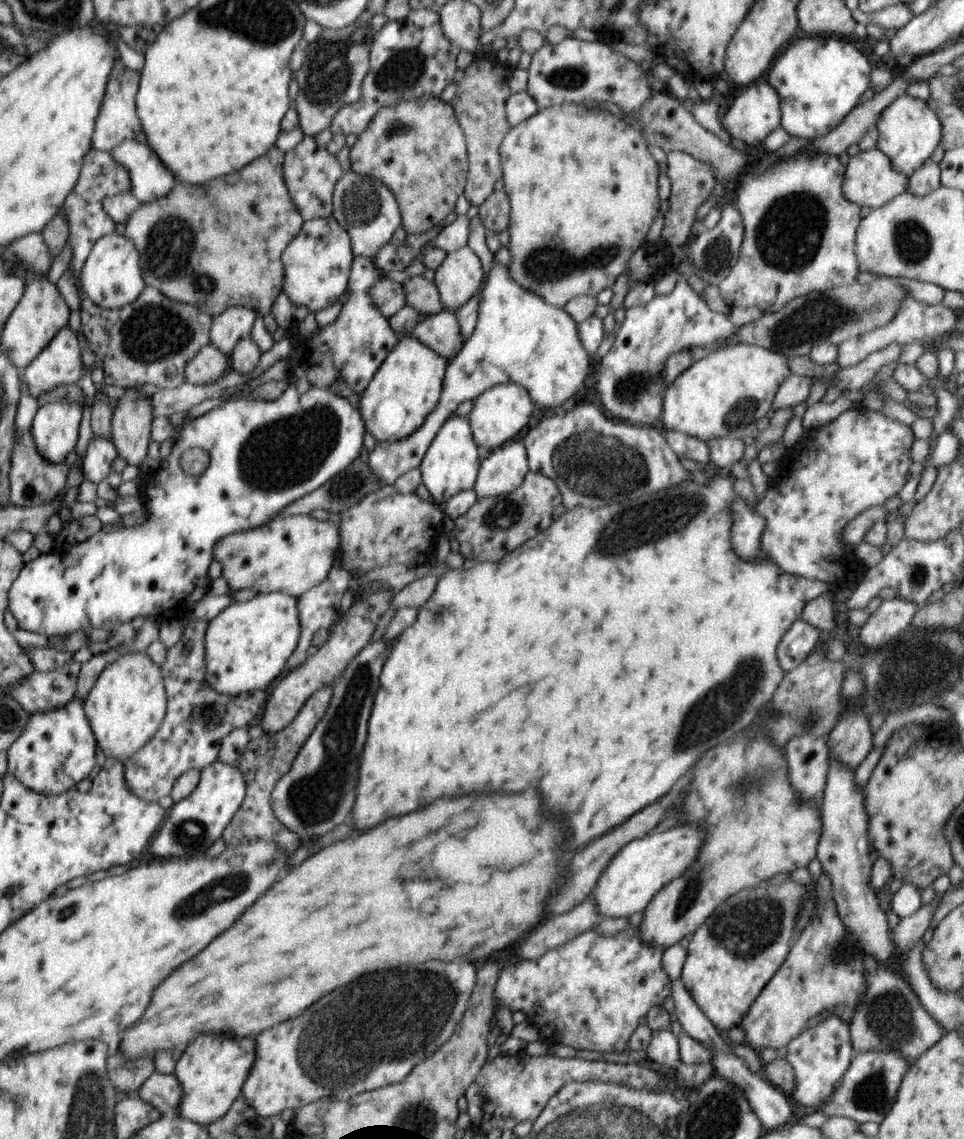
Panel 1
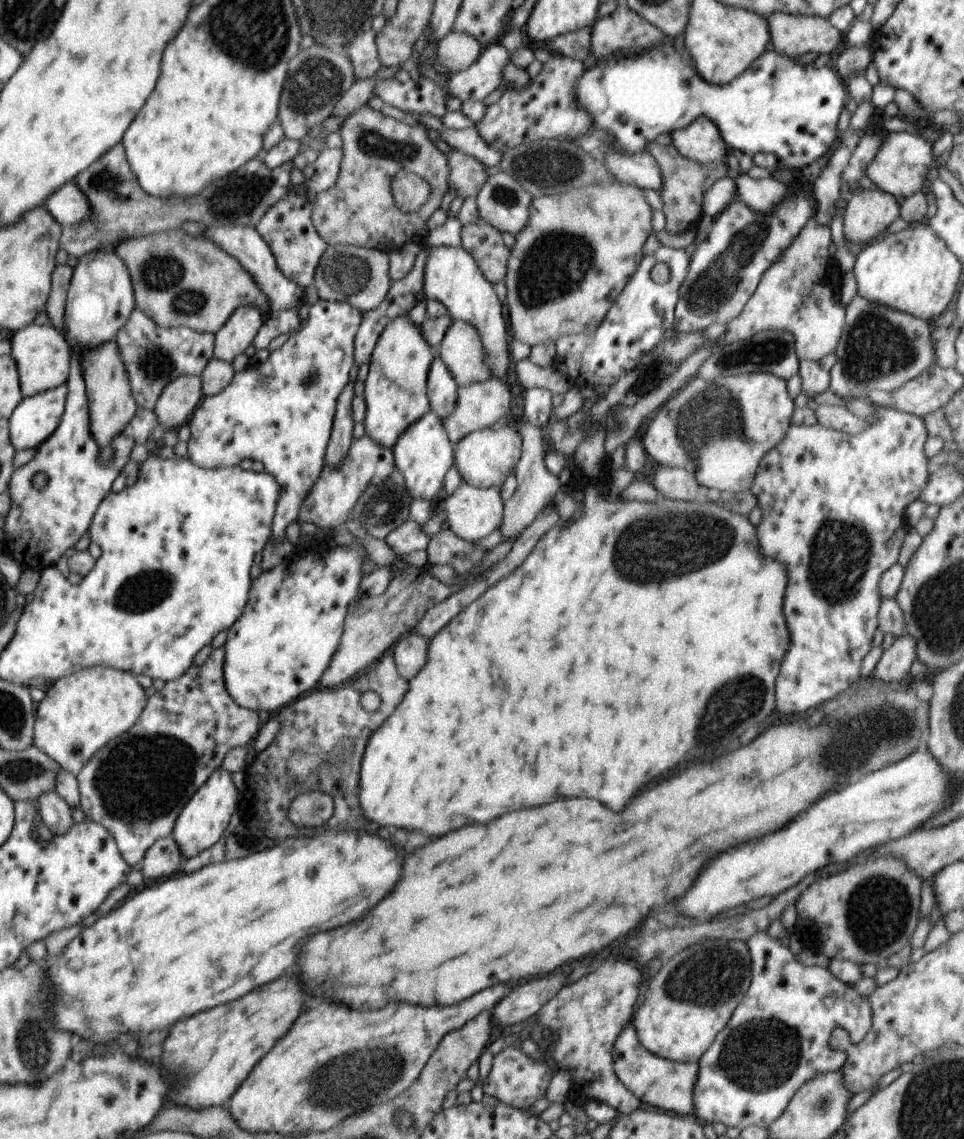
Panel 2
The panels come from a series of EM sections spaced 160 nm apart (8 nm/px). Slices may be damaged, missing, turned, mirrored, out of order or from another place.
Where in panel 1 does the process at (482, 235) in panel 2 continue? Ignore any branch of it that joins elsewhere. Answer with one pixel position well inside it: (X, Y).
(495, 214)

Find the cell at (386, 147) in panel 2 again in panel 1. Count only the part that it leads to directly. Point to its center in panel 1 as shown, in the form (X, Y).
(417, 148)

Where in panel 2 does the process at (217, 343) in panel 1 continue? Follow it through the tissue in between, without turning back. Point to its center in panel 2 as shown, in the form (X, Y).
(238, 334)

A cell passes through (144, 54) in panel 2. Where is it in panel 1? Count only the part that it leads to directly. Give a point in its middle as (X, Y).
(7, 161)

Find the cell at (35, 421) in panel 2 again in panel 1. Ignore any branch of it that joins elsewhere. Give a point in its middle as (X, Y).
(55, 429)

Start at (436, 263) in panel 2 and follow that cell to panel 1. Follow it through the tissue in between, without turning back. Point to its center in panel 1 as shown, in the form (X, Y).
(519, 339)

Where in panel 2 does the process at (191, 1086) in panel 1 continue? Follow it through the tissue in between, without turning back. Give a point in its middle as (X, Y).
(212, 1053)

